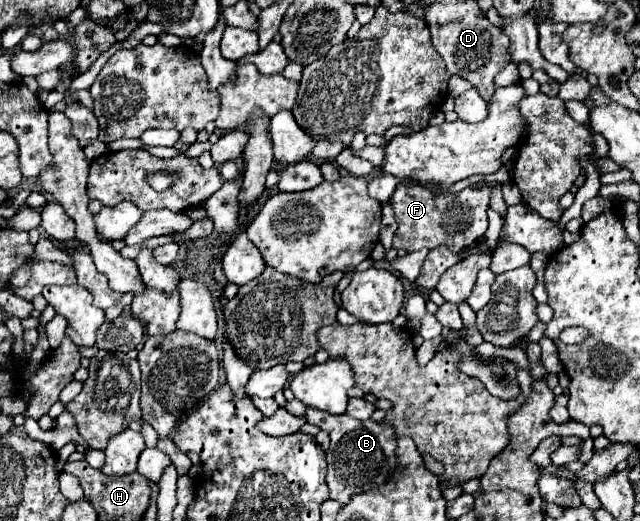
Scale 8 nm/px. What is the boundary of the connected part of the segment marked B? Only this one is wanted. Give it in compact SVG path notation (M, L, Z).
M306 408L304 418L318 426L320 430L328 432L330 448L326 452L328 458L328 488L330 498L342 504L348 504L352 494L366 492L372 486L378 486L390 478L390 472L396 466L396 438L394 430L386 422L372 422L372 420L356 420L348 414L328 416L328 412L316 412L316 408Z

